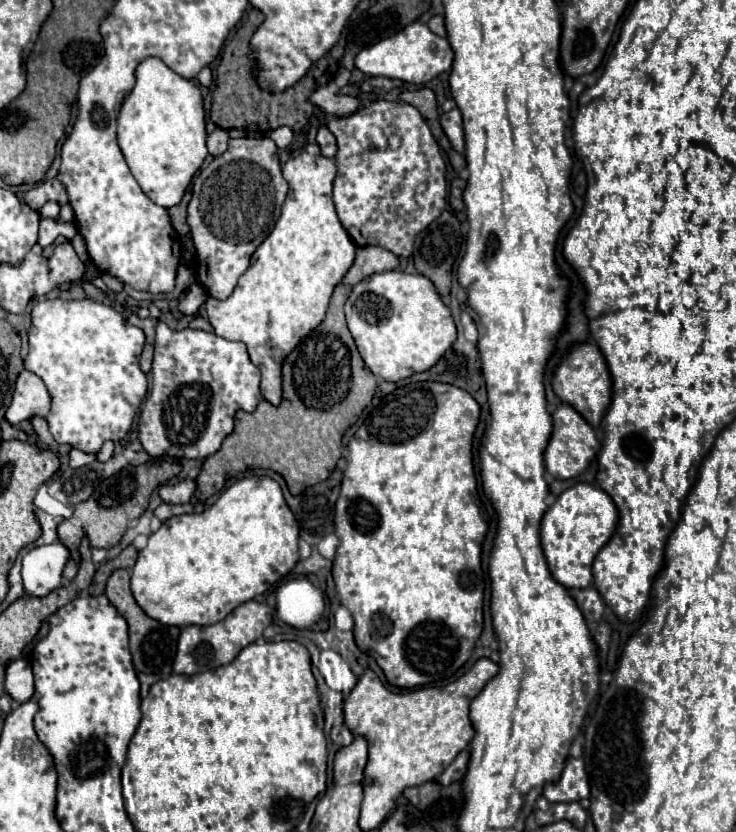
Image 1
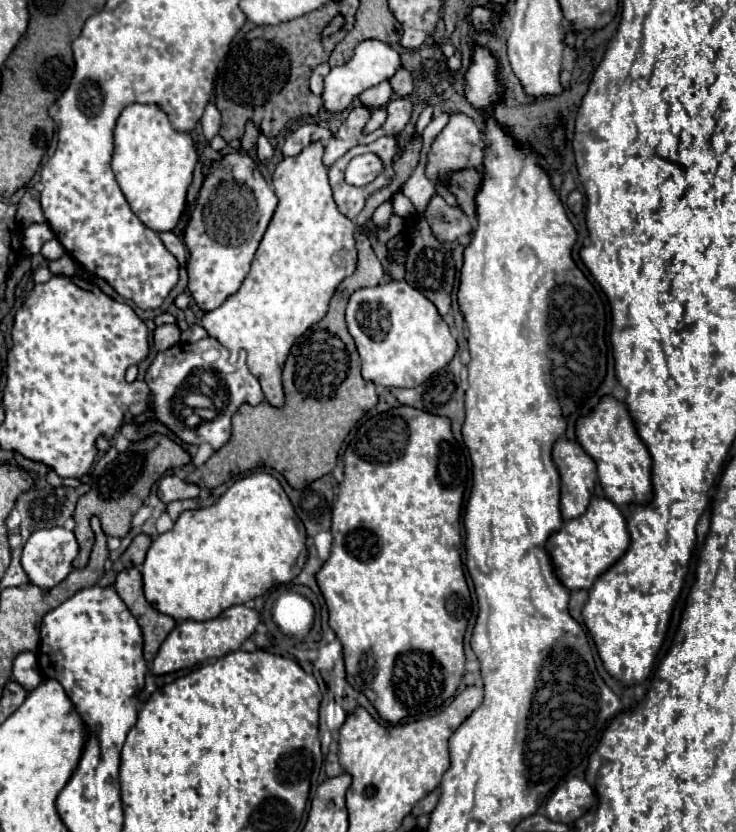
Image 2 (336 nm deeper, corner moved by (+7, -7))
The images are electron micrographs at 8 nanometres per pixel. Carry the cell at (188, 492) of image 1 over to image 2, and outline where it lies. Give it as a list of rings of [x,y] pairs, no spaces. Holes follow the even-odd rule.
[[[166,475],[160,479],[158,485],[158,497],[164,503],[172,503],[172,501],[182,501],[182,499],[194,499],[198,497],[200,489],[192,483],[186,483],[182,479],[178,479],[176,475]]]

